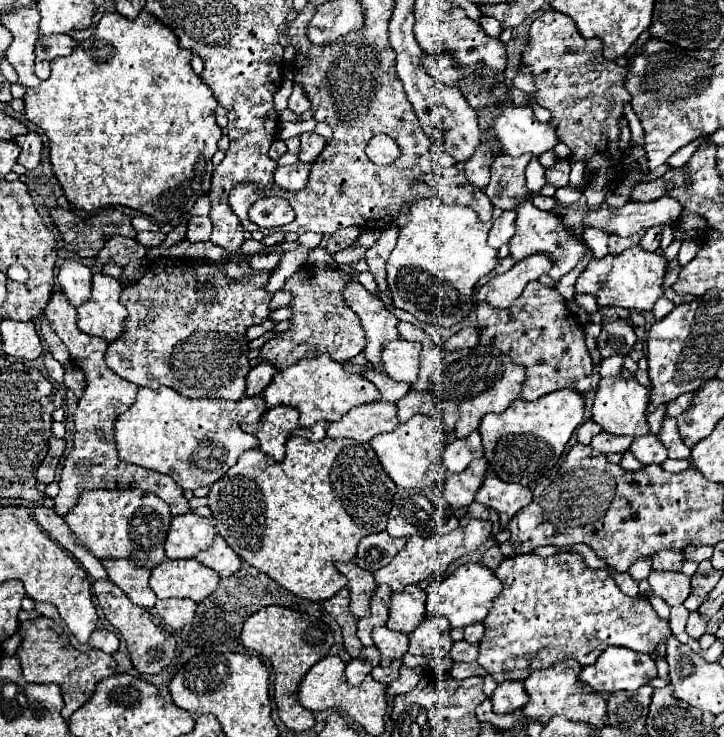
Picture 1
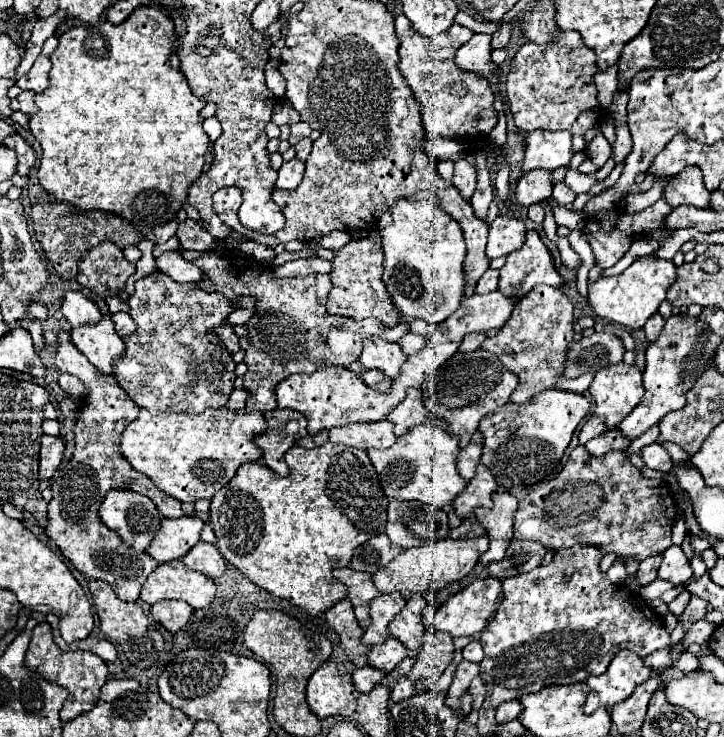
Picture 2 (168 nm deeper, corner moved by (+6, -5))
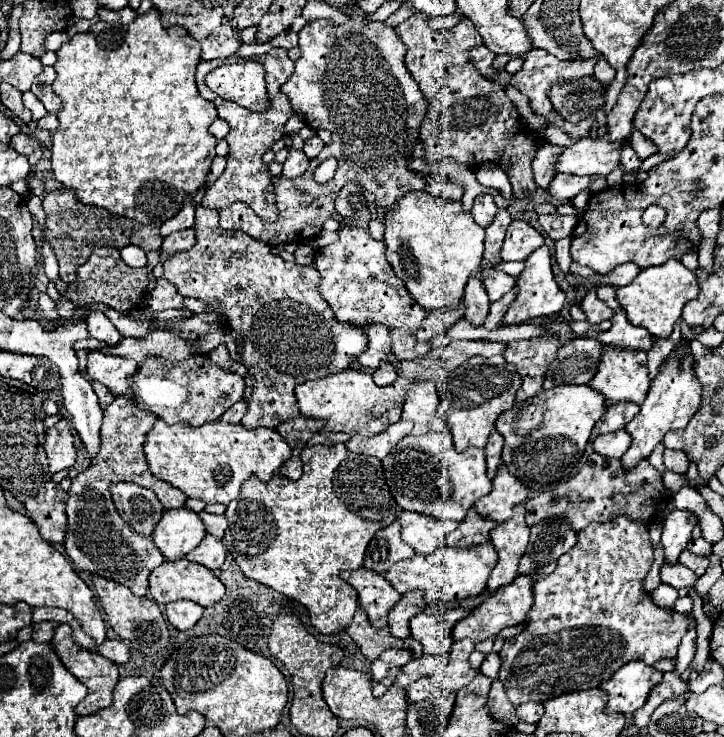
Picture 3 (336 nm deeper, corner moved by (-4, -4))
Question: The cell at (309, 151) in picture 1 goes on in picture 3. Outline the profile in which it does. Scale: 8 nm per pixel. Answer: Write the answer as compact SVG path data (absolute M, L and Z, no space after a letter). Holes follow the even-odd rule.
M312 136L312 138L308 138L306 142L304 142L304 154L308 156L308 158L316 158L318 156L318 152L322 150L322 146L324 146L324 142L318 138L318 136Z

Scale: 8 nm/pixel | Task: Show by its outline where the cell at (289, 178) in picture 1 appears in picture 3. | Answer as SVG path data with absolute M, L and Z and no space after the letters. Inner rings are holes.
M290 148L290 154L288 154L286 162L282 164L282 166L284 166L282 176L290 178L290 180L300 178L300 176L306 172L308 164L310 164L310 160L308 160L308 156L306 156L302 150L294 150L294 148Z

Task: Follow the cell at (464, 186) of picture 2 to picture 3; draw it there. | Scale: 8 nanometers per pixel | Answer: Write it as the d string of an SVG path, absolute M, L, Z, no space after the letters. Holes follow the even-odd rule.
M480 194L480 196L476 196L470 214L472 214L472 218L474 218L480 226L486 228L486 226L492 222L492 216L496 214L496 210L498 210L498 206L496 206L496 202L492 200L492 196Z

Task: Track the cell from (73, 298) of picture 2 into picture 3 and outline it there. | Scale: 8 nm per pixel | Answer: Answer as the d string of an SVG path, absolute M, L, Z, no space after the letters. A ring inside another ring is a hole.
M90 310L86 316L86 324L88 324L88 332L92 338L98 338L106 344L118 344L120 342L120 332L116 330L116 326L98 310Z

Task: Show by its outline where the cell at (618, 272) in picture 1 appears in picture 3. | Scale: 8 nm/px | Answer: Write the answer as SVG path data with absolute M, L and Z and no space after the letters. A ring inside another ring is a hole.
M674 258L660 266L642 270L628 286L616 288L616 300L626 310L630 324L646 328L652 336L668 336L672 332L672 326L680 318L684 304L694 296L698 296L698 282L694 272Z

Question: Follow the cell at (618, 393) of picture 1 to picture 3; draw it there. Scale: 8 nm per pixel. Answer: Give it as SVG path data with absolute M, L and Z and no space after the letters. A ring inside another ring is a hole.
M608 346L590 386L612 404L642 404L650 388L646 352Z

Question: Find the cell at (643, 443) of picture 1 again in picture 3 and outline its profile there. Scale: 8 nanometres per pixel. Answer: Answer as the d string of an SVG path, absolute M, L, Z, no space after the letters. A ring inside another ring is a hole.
M664 450L664 464L668 470L676 472L676 474L686 474L686 456L684 452L676 452L676 450Z

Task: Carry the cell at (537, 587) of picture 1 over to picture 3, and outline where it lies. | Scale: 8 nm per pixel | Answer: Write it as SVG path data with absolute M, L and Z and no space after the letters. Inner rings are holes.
M616 518L584 528L578 534L576 546L558 558L556 570L534 582L534 604L528 612L526 628L514 638L506 638L500 650L502 668L498 678L506 688L508 700L514 706L528 700L546 702L552 696L560 696L564 692L598 688L602 680L608 680L622 664L630 660L644 660L652 666L658 658L676 656L688 620L674 610L658 608L644 590L642 580L652 562L654 556L648 538L648 526Z

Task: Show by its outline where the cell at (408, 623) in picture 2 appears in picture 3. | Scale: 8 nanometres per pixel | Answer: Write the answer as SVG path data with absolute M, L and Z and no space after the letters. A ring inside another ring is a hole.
M463 608L446 609L441 618L420 612L410 620L410 634L424 648L424 654L444 654L452 648L452 629L469 614Z

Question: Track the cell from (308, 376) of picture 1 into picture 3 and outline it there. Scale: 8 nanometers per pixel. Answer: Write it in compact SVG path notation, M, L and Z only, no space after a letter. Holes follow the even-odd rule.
M346 368L338 374L314 380L314 382L304 382L296 386L296 400L300 414L308 418L322 418L326 420L324 430L326 432L360 432L364 436L374 436L384 432L390 424L400 420L404 402L406 402L406 388L414 380L406 376L398 376L394 384L382 388L376 386L372 376L364 370L354 370Z

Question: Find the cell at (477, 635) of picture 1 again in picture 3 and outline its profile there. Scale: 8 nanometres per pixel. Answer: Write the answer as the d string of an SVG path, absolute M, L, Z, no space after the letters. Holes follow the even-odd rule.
M496 652L486 654L486 658L484 658L482 666L480 666L480 672L486 674L486 676L490 676L494 680L498 676L498 670L500 670L500 658L498 658L498 654Z

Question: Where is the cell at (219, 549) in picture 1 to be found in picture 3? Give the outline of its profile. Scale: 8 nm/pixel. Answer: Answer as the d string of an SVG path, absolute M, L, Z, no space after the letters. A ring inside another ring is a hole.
M206 534L206 538L200 542L200 546L194 548L192 552L188 552L186 558L190 562L198 562L210 570L220 570L226 560L226 548L220 538Z

